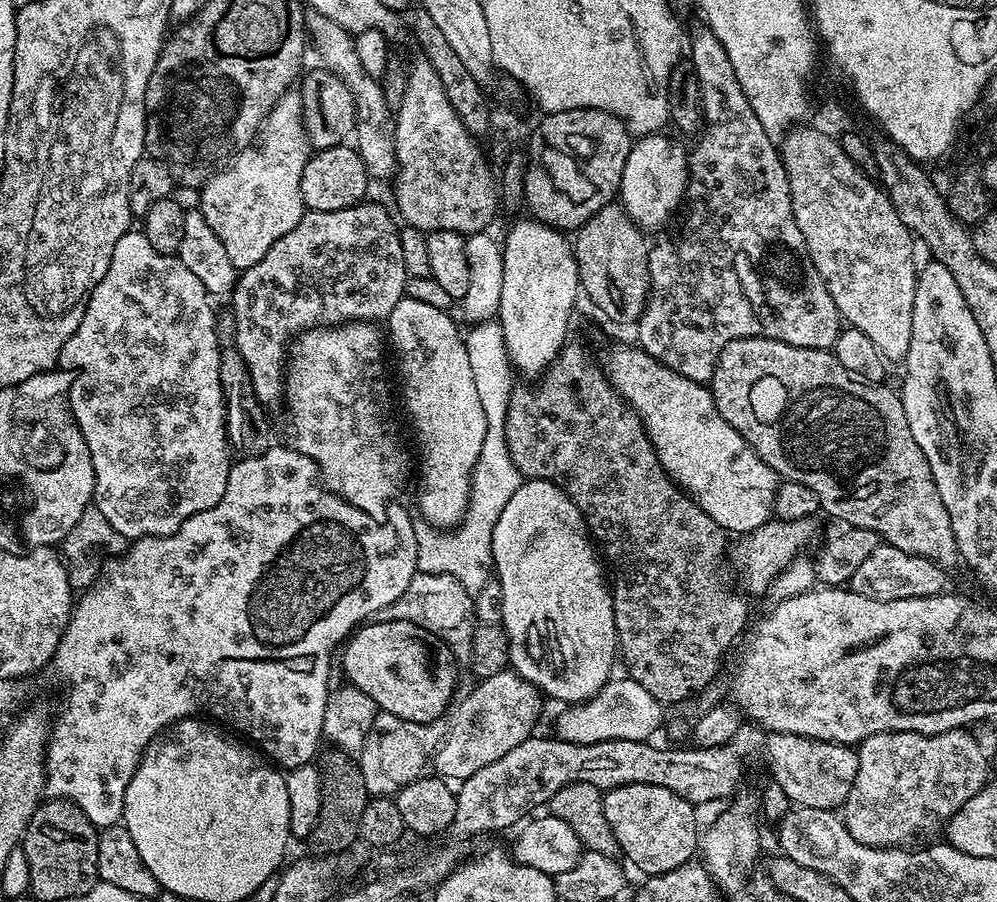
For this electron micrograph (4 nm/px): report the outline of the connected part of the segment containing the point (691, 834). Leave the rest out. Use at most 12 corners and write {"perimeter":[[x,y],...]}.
{"perimeter":[[662,786],[604,792],[604,813],[645,877],[698,852],[697,809]]}

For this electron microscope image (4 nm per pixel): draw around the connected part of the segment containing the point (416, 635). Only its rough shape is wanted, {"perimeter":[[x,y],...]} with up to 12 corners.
{"perimeter":[[410,620],[357,628],[342,672],[381,713],[453,703],[447,647]]}

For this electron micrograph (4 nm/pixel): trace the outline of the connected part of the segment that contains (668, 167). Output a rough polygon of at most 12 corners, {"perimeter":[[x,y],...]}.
{"perimeter":[[639,137],[618,200],[641,230],[660,228],[688,191],[688,152]]}

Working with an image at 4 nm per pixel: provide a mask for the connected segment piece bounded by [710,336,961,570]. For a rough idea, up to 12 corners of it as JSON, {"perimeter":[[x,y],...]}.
{"perimeter":[[720,351],[718,414],[825,513],[951,570],[930,462],[831,351]]}

